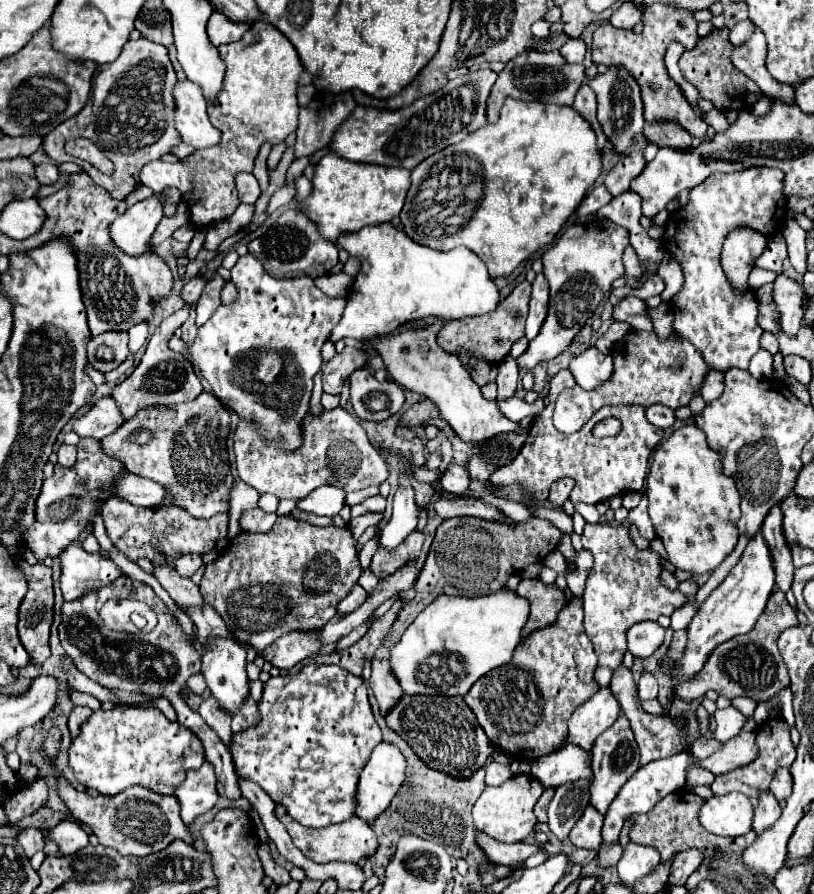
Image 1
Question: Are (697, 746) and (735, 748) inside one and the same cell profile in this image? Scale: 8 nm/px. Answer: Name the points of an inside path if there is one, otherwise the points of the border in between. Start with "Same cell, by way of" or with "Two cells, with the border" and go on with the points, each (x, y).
Two cells, with the border (698, 761), (708, 759), (708, 757), (711, 757), (712, 755), (714, 755), (714, 753), (717, 753), (717, 750), (723, 748), (724, 742)

